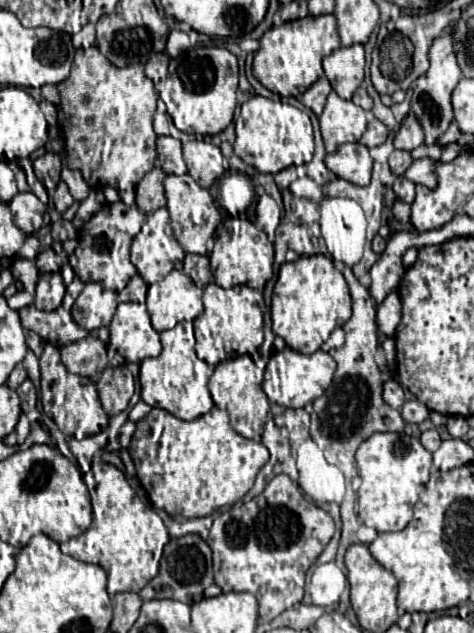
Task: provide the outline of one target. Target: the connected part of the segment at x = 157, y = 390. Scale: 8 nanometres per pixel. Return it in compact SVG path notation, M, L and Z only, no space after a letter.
M184 320L176 328L162 332L160 340L162 340L162 354L156 358L146 358L140 364L142 400L150 406L154 406L156 402L160 408L174 414L180 420L194 420L210 412L214 406L214 400L208 392L212 368L204 360L198 360L196 356L193 321Z

